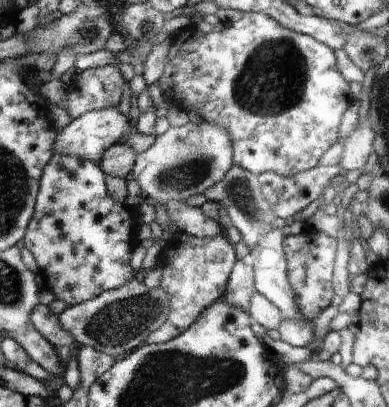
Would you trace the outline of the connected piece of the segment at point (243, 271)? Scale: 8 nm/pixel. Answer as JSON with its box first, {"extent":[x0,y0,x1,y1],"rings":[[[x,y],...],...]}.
{"extent":[221,259,255,313],"rings":[[[236,259],[221,300],[248,313],[249,303],[255,292],[252,268],[242,260]]]}

